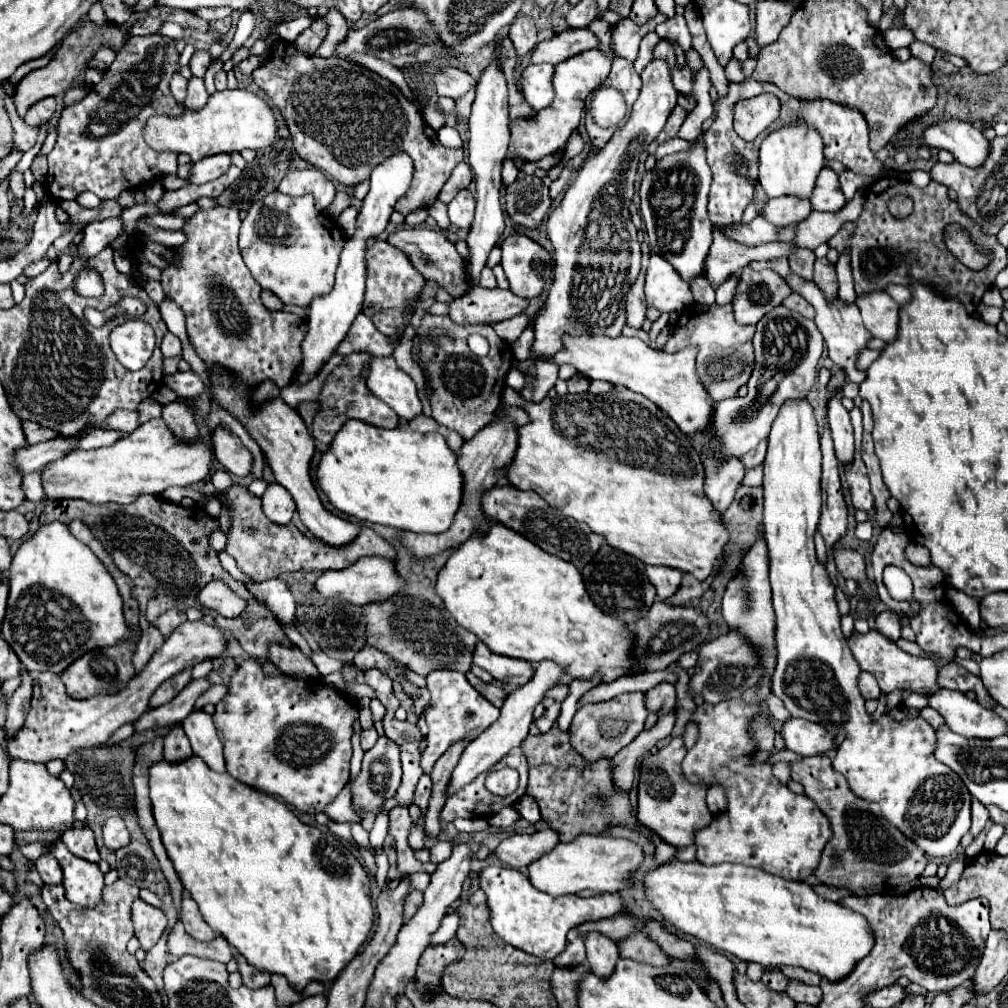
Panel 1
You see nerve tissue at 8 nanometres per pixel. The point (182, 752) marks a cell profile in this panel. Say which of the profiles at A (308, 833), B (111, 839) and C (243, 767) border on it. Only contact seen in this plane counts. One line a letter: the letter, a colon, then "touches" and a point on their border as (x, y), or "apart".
A: touches (177, 761)
B: apart
C: apart

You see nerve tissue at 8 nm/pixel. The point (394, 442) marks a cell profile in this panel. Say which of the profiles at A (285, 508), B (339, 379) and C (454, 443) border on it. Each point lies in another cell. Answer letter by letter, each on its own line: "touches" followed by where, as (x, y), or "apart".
A: apart
B: touches (362, 421)
C: touches (446, 442)

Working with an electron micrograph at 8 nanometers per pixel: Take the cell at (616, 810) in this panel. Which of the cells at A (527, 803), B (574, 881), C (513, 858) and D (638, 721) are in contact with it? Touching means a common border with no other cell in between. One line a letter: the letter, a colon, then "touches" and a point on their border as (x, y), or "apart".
A: touches (536, 803)
B: touches (583, 833)
C: touches (553, 829)
D: touches (580, 754)

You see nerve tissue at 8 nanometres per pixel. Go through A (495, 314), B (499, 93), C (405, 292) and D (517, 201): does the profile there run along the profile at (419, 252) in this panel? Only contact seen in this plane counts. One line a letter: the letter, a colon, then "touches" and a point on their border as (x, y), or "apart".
A: touches (464, 294)
B: touches (467, 274)
C: touches (408, 259)
D: apart

